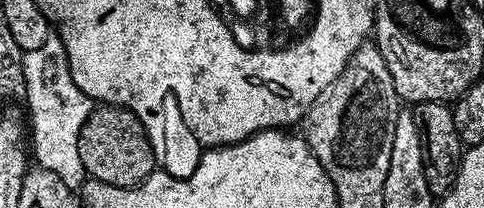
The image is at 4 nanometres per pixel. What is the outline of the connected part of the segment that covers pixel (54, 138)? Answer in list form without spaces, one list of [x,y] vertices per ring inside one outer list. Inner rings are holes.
[[[58,35],[48,36],[44,44],[37,46],[37,50],[29,50],[24,55],[23,73],[27,83],[25,103],[27,103],[28,110],[31,111],[29,140],[35,143],[35,152],[33,148],[34,163],[45,170],[53,171],[72,190],[82,189],[83,182],[88,179],[88,175],[85,166],[81,162],[81,154],[77,151],[77,138],[81,126],[85,126],[85,118],[89,118],[93,102],[81,91],[77,86],[77,82],[73,82],[73,74],[69,70],[67,51]]]

